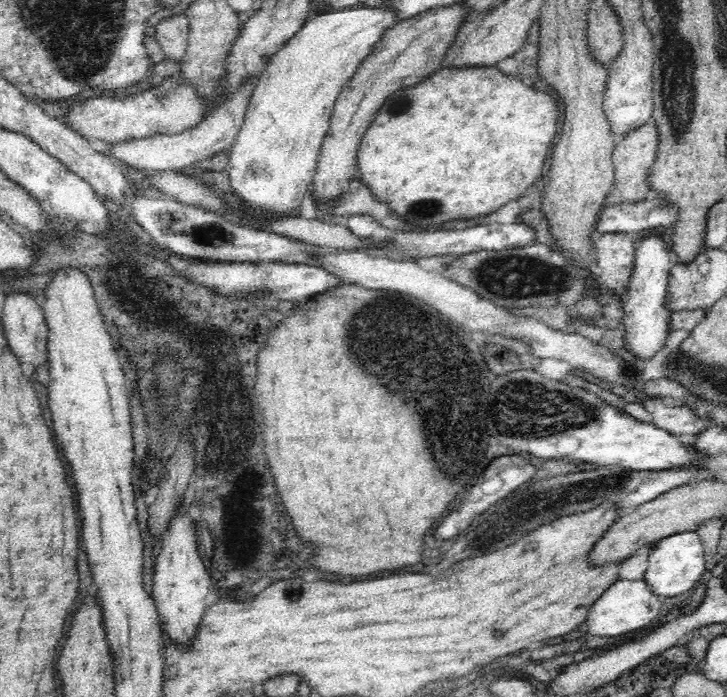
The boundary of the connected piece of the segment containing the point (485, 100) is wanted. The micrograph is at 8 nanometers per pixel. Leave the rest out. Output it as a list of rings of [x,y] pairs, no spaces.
[[[490,67],[488,70],[484,70],[484,68],[439,68],[416,84],[402,87],[390,94],[366,129],[360,146],[357,148],[357,168],[360,177],[357,183],[364,184],[374,202],[386,206],[386,214],[390,215],[390,218],[400,219],[403,223],[400,229],[440,230],[444,229],[444,224],[450,224],[450,222],[457,222],[457,220],[474,221],[474,218],[485,217],[487,214],[506,206],[508,202],[514,202],[520,196],[524,196],[528,186],[532,186],[536,182],[536,178],[540,176],[540,172],[544,170],[548,150],[552,146],[552,140],[556,138],[556,124],[558,124],[556,101],[552,100],[552,96],[546,96],[538,90],[536,90],[536,96],[532,96],[532,88],[522,86],[520,82],[516,82],[516,84],[508,82],[502,76],[502,72],[498,72],[496,68],[492,67],[492,70]]]

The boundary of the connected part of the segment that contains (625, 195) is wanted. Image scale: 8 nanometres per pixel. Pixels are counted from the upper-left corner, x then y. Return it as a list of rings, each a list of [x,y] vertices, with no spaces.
[[[652,118],[646,121],[640,128],[630,131],[622,141],[618,141],[613,152],[613,165],[615,166],[615,180],[608,198],[606,207],[620,207],[627,204],[638,204],[649,199],[650,191],[648,178],[652,165],[656,159],[658,148],[658,133]]]

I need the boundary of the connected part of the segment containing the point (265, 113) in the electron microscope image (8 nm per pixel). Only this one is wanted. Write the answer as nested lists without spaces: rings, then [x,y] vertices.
[[[350,7],[336,12],[315,13],[271,56],[261,72],[242,128],[228,148],[227,162],[221,170],[227,176],[232,194],[240,200],[240,212],[244,217],[269,225],[290,218],[290,214],[302,206],[302,200],[310,195],[319,148],[329,128],[335,100],[343,84],[354,76],[358,64],[366,58],[366,54],[370,54],[380,34],[392,27],[390,20],[390,11],[378,8]]]

